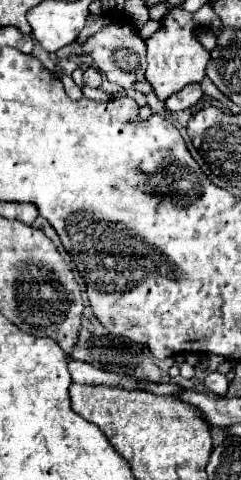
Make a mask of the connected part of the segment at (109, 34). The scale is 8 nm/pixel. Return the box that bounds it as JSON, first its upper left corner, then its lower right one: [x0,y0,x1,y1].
[57,19,153,93]

